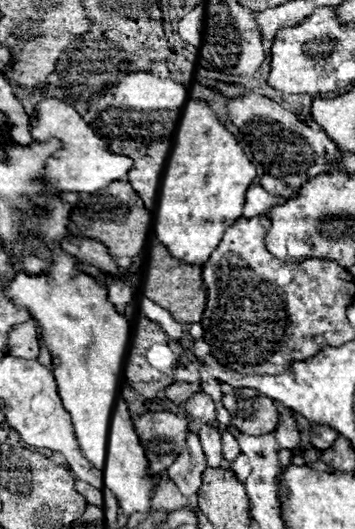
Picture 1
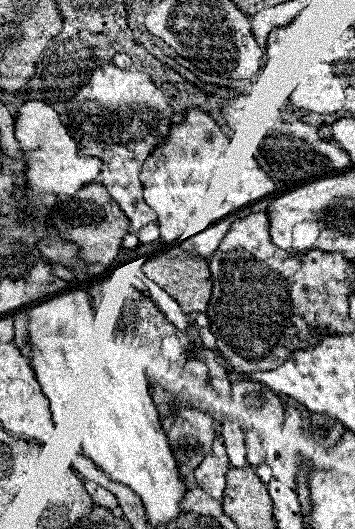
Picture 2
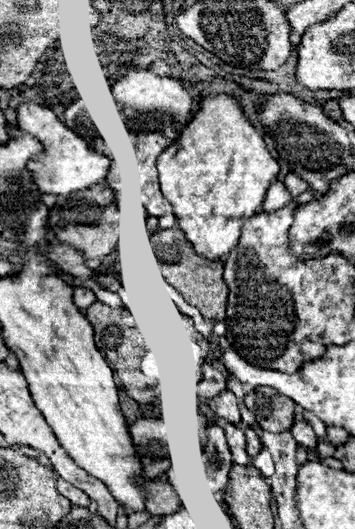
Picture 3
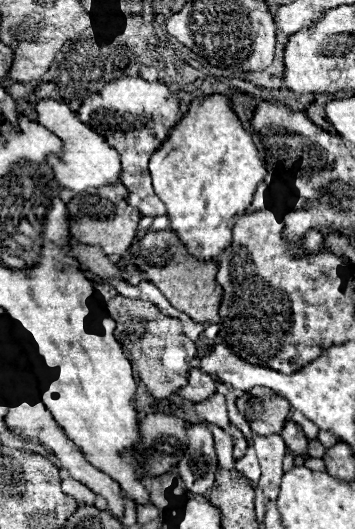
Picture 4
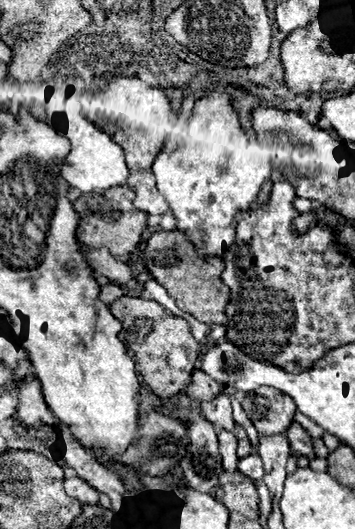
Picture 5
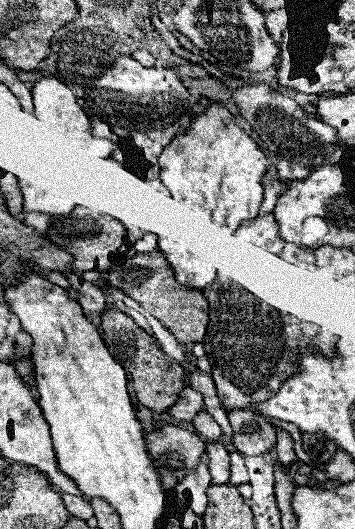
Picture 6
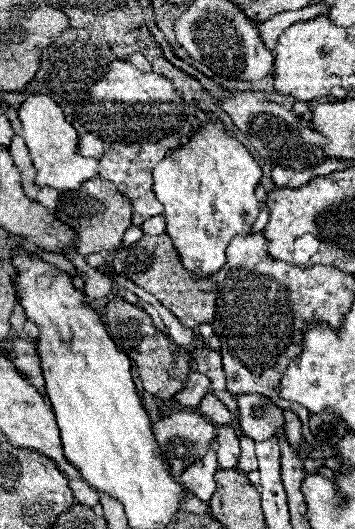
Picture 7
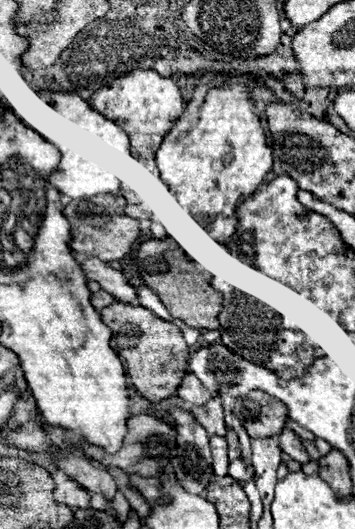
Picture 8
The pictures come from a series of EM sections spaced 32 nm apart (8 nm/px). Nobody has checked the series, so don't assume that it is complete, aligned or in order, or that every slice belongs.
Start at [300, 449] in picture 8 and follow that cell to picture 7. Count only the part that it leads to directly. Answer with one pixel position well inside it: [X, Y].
[294, 429]

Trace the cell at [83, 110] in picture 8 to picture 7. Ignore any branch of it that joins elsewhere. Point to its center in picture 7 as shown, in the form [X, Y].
[53, 143]

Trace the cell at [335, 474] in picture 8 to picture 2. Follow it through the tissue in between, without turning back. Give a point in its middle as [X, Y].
[347, 455]

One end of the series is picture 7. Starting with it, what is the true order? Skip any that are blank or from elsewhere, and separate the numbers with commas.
7, 6, 2, 1, 3, 4, 5, 8

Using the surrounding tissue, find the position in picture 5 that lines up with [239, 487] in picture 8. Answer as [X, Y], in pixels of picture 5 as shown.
[247, 483]

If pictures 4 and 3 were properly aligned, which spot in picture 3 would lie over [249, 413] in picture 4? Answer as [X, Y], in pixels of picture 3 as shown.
[259, 410]

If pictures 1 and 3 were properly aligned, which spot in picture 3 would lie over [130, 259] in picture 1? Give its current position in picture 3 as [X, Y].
[95, 261]

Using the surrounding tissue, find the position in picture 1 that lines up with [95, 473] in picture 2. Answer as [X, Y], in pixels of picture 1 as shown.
[89, 473]

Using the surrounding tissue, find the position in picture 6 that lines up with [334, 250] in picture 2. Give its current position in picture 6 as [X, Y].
[344, 244]

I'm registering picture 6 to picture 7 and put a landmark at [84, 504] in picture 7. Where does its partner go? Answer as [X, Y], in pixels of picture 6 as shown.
[78, 517]

